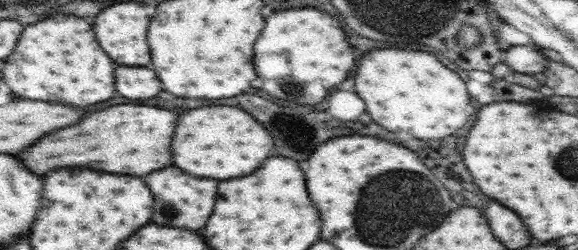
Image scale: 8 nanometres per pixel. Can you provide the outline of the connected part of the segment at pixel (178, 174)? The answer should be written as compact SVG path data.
M175 165L161 169L161 171L155 171L155 173L149 173L147 177L143 177L143 181L153 191L155 201L159 201L159 203L155 203L155 209L153 209L153 221L155 223L169 225L169 227L177 225L181 229L191 229L191 231L205 227L205 223L207 223L207 219L209 219L209 215L213 213L213 207L215 207L217 183L219 181L193 177L193 175L181 171Z

